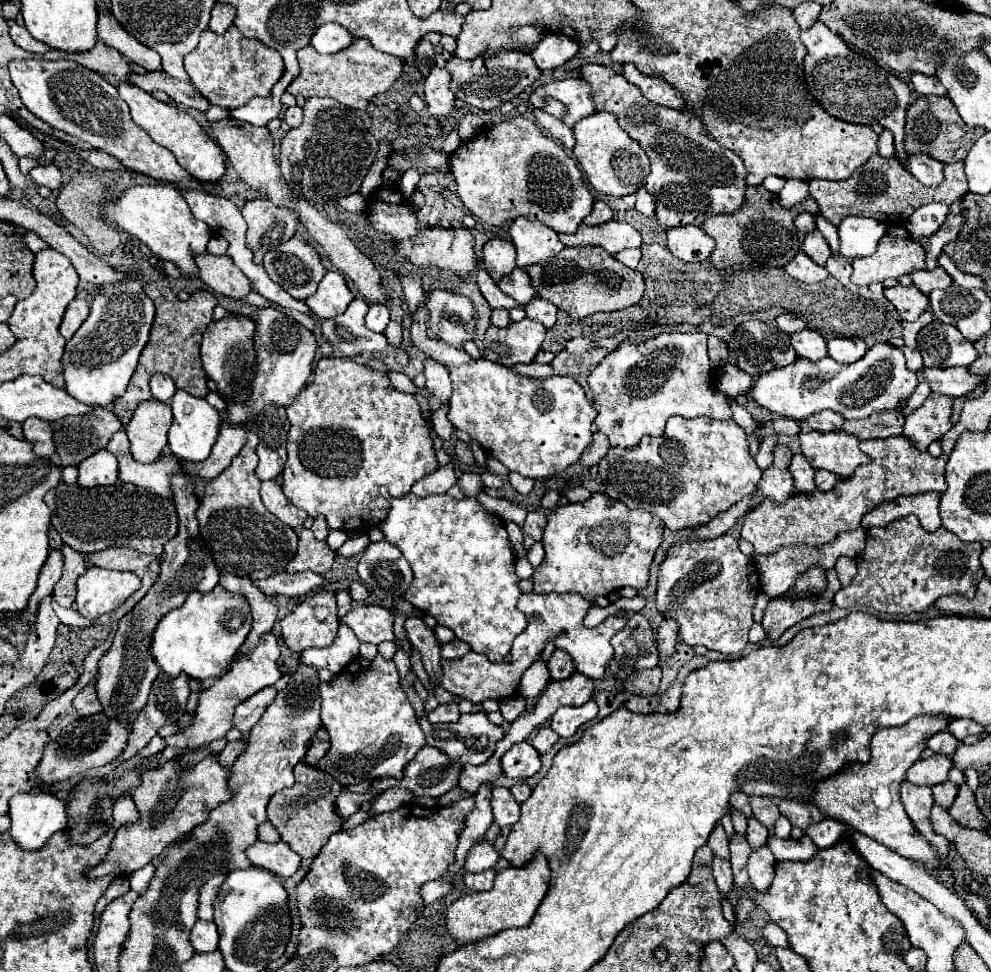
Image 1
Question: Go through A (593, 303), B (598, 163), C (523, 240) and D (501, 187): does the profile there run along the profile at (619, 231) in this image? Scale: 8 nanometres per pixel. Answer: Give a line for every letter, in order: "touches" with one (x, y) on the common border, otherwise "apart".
A: touches (591, 245)
B: apart
C: touches (560, 240)
D: touches (572, 232)

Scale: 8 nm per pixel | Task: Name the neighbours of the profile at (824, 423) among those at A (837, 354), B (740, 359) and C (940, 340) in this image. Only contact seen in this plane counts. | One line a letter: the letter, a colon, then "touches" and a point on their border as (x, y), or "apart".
A: apart
B: apart
C: apart

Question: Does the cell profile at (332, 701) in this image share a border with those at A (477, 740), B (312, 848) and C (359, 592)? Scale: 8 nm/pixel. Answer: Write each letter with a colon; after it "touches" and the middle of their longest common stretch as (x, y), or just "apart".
A: touches (422, 731)
B: touches (331, 776)
C: apart

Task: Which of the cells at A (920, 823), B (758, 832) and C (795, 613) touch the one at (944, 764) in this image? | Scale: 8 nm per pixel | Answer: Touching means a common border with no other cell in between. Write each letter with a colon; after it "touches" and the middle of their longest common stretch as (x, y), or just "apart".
A: touches (917, 785)
B: apart
C: apart

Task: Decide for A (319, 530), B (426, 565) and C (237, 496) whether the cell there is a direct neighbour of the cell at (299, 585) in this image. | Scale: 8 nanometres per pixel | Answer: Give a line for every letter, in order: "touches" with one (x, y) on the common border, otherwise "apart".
A: apart
B: apart
C: touches (269, 575)

